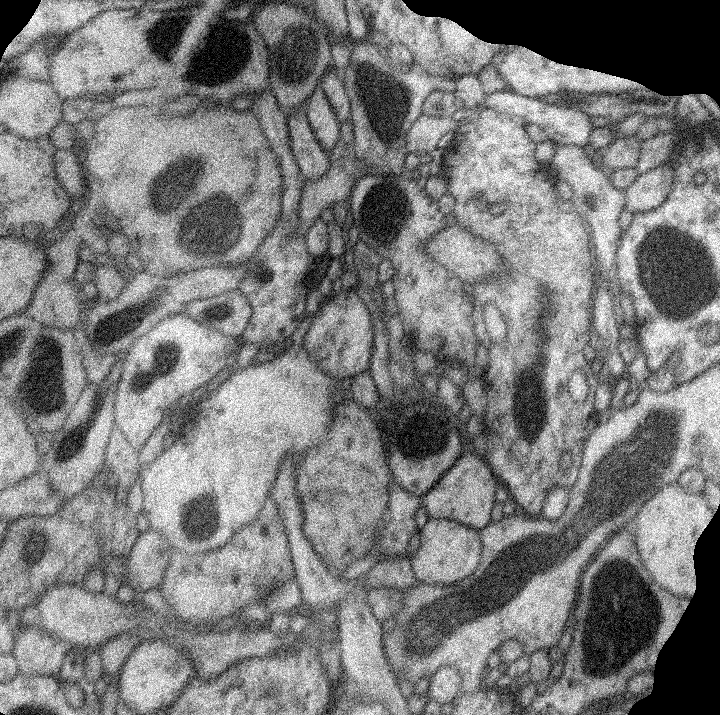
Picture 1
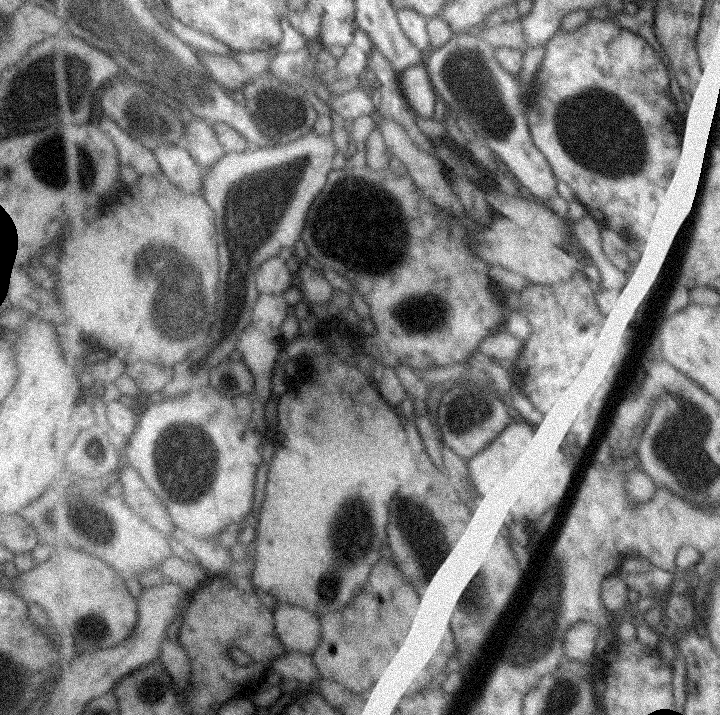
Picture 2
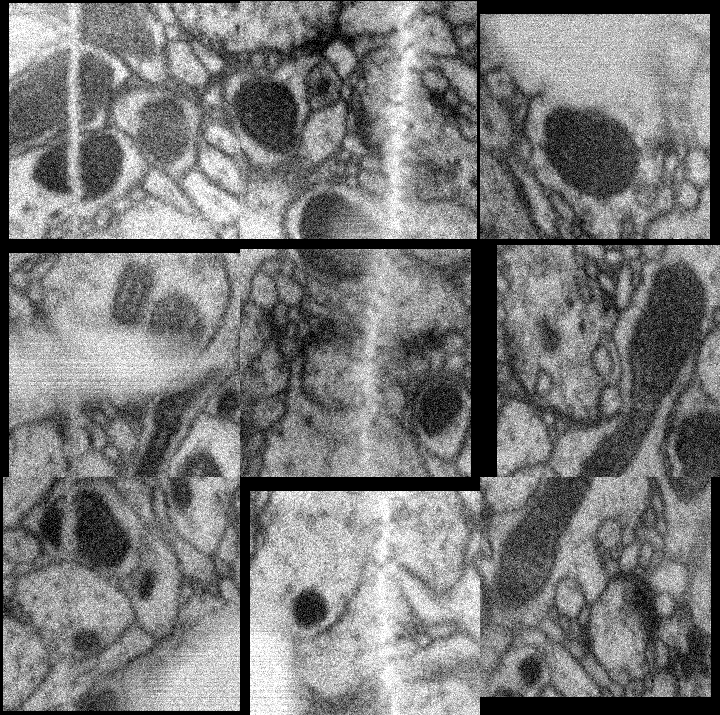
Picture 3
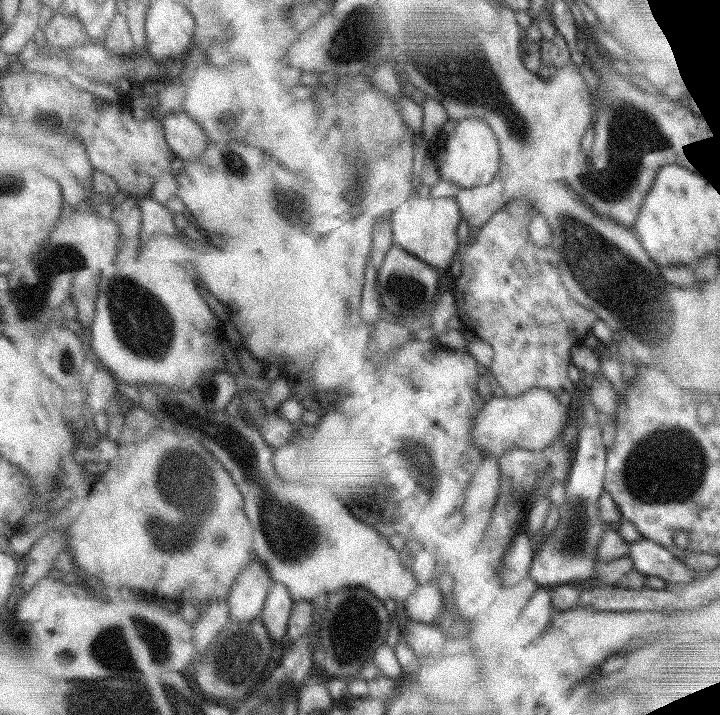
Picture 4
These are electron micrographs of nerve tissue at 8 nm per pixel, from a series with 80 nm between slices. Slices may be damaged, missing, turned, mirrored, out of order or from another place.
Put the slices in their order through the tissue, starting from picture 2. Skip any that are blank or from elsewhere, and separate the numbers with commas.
2, 4, 3, 1

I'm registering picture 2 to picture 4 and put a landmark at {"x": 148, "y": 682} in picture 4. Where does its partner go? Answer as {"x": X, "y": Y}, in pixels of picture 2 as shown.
{"x": 62, "y": 120}

